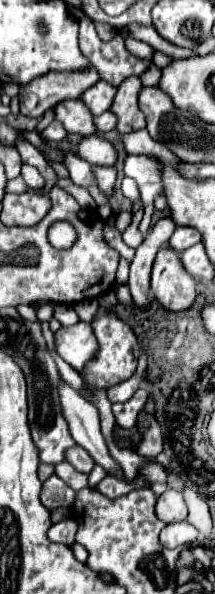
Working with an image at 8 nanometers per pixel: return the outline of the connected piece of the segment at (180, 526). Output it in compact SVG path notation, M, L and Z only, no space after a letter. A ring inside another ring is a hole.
M188 521L166 525L160 533L160 543L168 549L176 549L182 545L192 545L198 541L198 529Z

